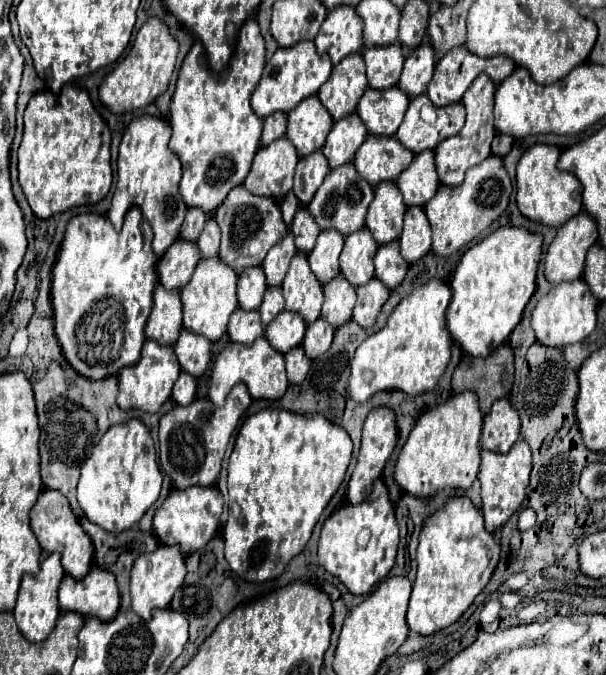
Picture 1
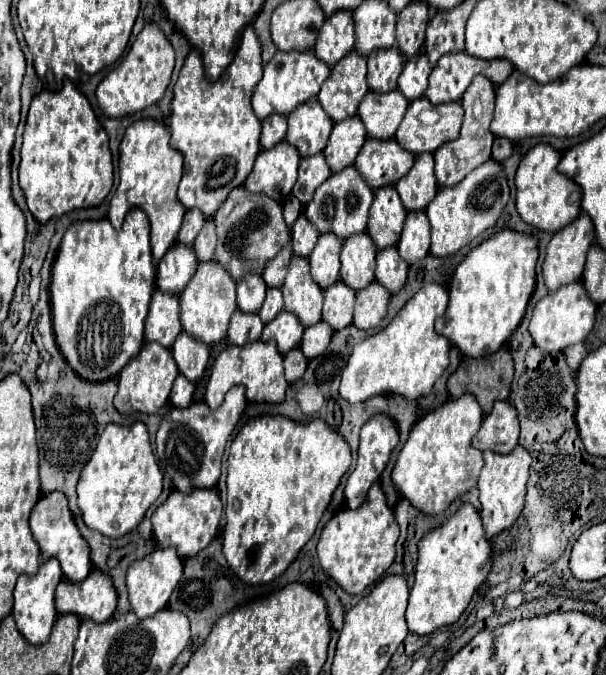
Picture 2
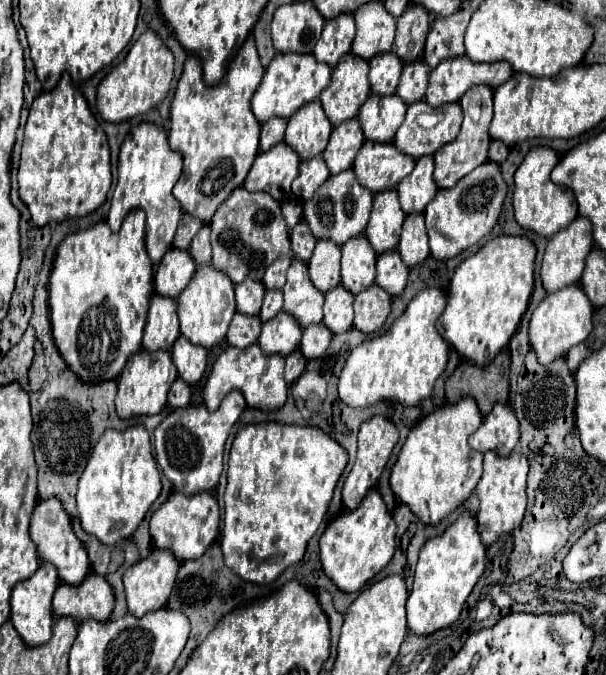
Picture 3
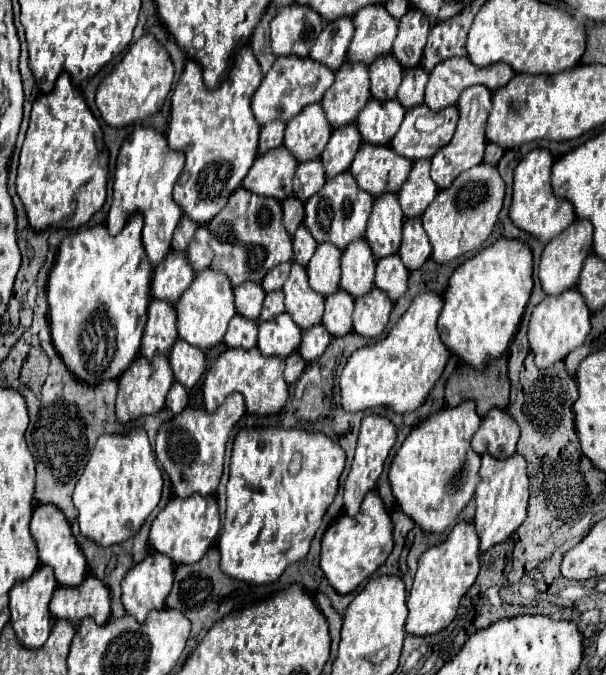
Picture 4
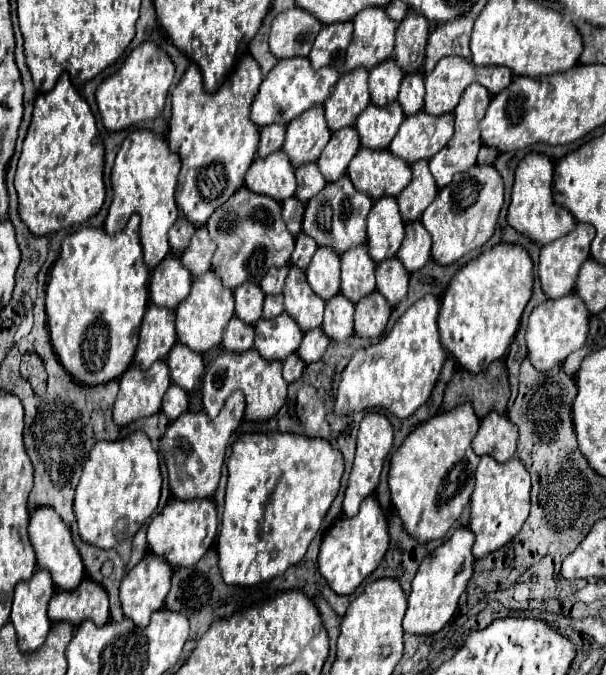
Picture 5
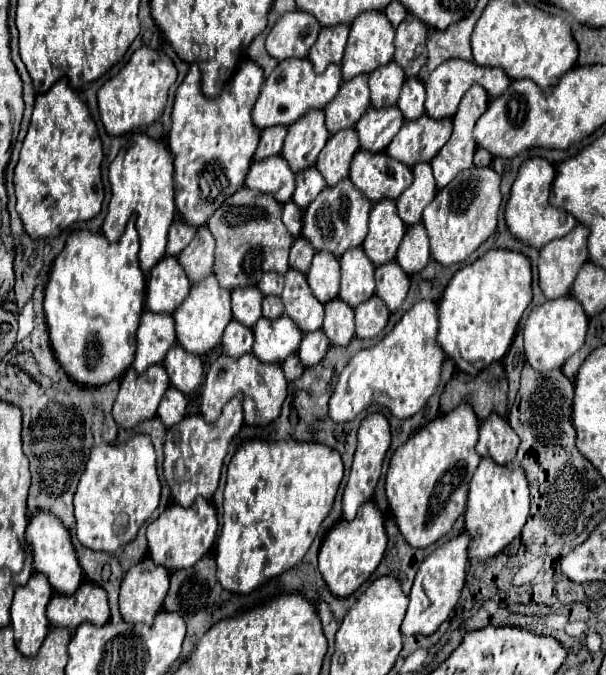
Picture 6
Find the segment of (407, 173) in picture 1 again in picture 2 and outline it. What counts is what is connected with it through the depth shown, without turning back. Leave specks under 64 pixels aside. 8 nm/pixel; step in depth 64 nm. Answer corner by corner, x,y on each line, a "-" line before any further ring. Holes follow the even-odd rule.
430,152
416,156
412,170
396,182
396,190
406,210
424,210
438,192
434,176
434,158

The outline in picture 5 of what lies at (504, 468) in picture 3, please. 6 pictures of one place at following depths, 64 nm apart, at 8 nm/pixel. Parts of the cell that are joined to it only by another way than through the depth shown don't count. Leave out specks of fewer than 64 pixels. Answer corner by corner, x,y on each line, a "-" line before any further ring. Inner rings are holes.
482,456
476,470
476,486
470,504
472,504
472,518
468,528
476,536
472,552
476,558
482,558
488,552
502,548
508,540
512,540
526,522
530,510
528,470
524,468
524,464
520,464
518,458
512,458
508,462
496,462
492,456

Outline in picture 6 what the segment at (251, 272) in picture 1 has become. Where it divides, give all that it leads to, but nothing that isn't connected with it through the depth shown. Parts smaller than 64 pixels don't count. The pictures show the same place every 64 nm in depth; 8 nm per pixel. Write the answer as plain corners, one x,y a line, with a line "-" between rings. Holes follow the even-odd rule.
244,286
232,290
232,316
252,328
262,316
262,292
256,286

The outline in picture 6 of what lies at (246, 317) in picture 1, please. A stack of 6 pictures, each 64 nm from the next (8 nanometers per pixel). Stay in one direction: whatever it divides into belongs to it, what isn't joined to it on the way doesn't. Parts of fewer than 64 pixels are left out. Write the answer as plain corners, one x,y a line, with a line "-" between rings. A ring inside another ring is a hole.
232,320
226,330
224,330
224,338
222,338
222,348
228,356
238,358
246,352
252,352
252,342
254,342
254,334
250,328
246,328
244,324

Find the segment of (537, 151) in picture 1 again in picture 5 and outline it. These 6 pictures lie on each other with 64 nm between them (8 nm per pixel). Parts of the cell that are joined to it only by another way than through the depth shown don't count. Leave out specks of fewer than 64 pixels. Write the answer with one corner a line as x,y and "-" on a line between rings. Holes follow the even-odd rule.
530,152
516,168
512,200
508,208
508,224
518,232
526,234
530,240
538,242
540,246
550,244
552,240
564,236
576,224
574,216
552,200
552,174
554,174
554,162
546,154

